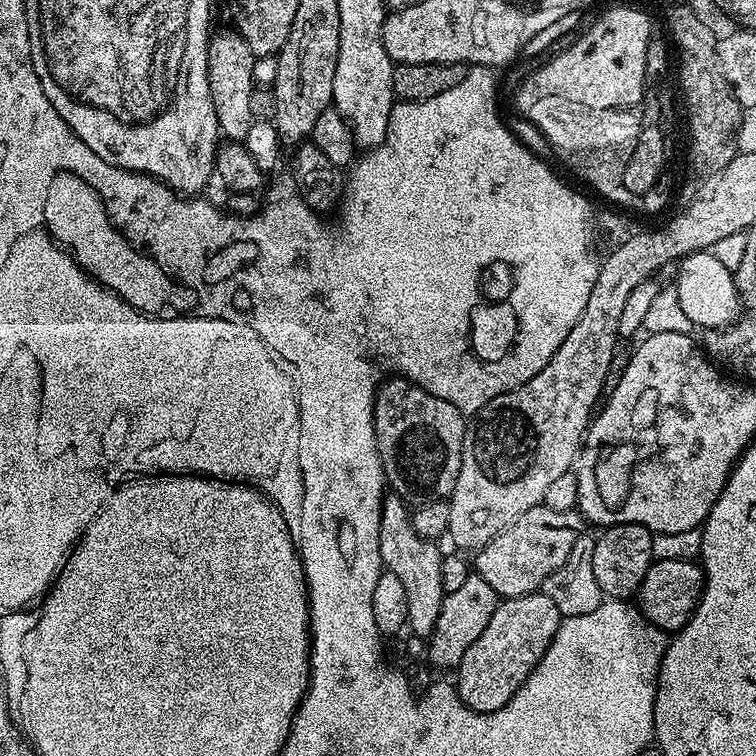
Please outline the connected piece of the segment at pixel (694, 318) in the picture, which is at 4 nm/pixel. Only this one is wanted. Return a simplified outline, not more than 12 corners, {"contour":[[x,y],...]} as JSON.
{"contour":[[702,251],[679,261],[674,287],[693,326],[736,323],[733,269]]}

